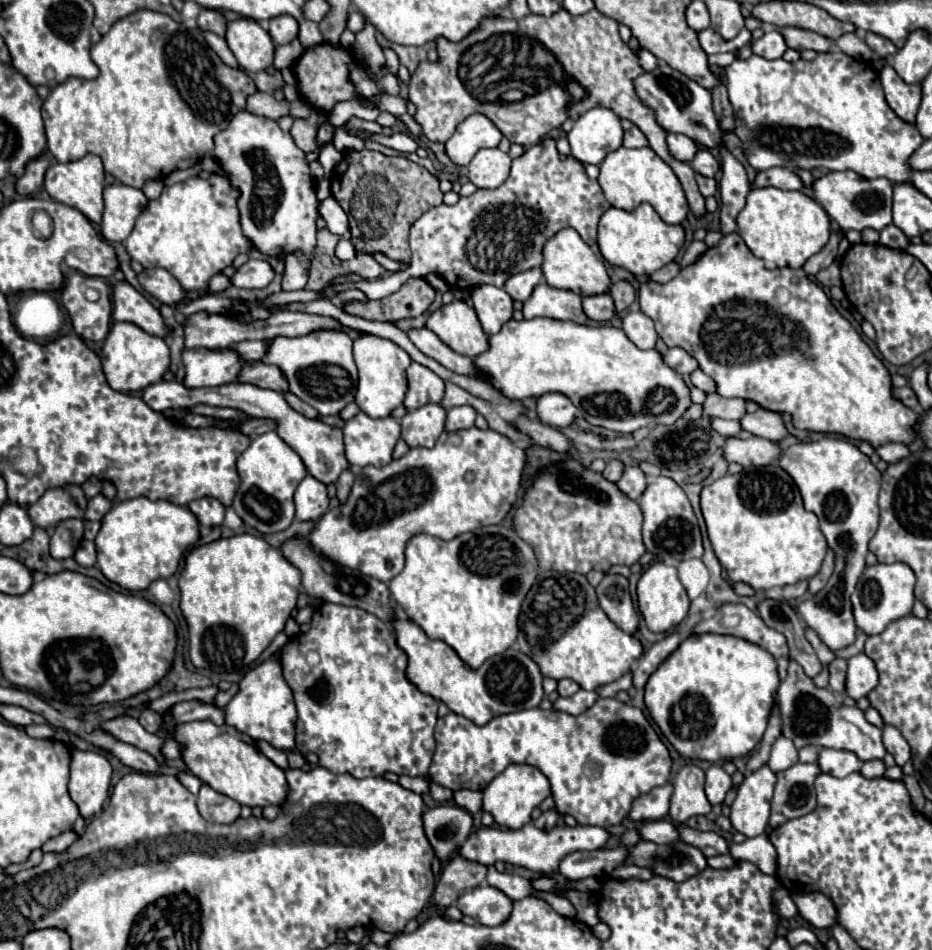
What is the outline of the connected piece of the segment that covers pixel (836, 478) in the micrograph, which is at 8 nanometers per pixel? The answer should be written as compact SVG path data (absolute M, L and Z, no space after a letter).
M837 439L795 443L783 451L779 465L793 477L805 509L817 515L827 545L835 553L835 571L831 579L815 597L803 601L799 611L825 645L831 649L847 647L855 641L857 631L849 597L867 567L865 557L869 553L869 541L877 531L877 493L881 487L881 473L859 449L849 449L849 443Z

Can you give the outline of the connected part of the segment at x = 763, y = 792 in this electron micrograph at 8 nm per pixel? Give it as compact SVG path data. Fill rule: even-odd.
M763 765L753 771L739 785L737 799L731 805L731 825L735 831L755 837L761 835L769 823L769 801L775 789L775 773Z

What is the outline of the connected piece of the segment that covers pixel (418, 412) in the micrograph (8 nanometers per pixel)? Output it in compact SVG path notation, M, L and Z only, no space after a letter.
M439 403L423 405L401 419L401 437L409 447L433 447L445 431L447 411Z

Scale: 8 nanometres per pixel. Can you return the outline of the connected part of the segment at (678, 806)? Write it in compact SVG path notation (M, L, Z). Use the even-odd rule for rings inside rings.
M685 765L675 777L675 791L671 797L669 817L675 823L685 823L693 815L707 815L711 803L703 791L705 773L697 765Z

